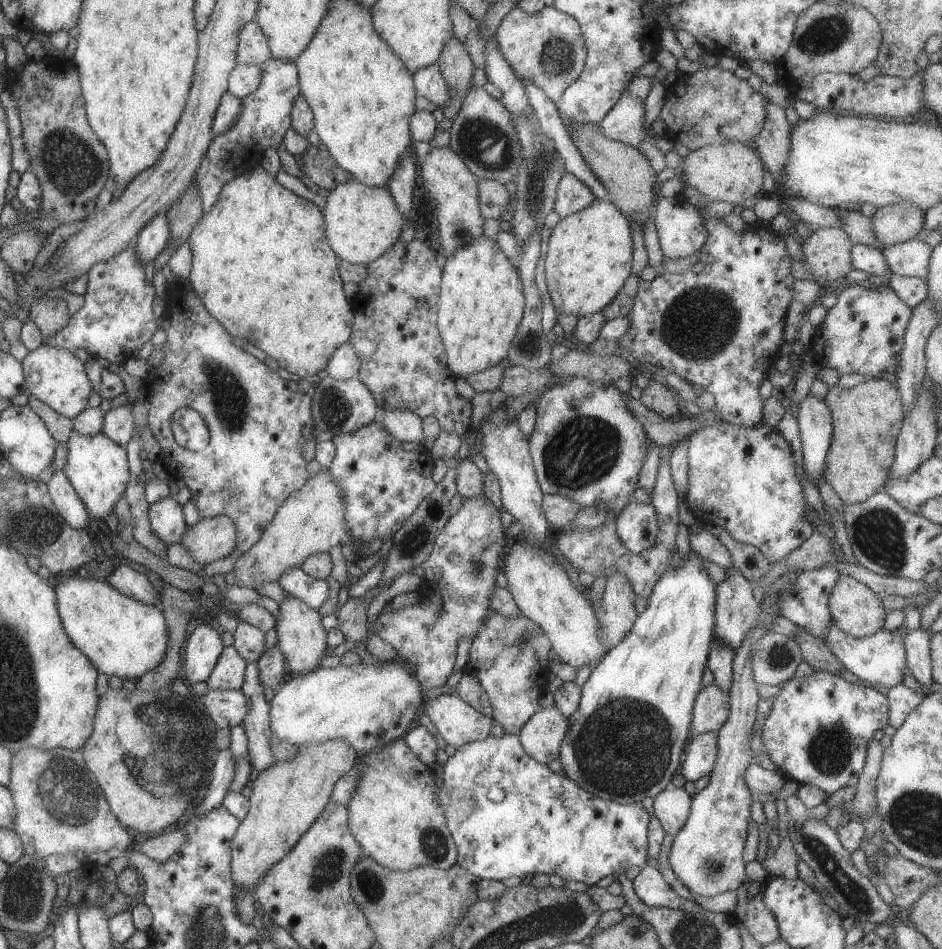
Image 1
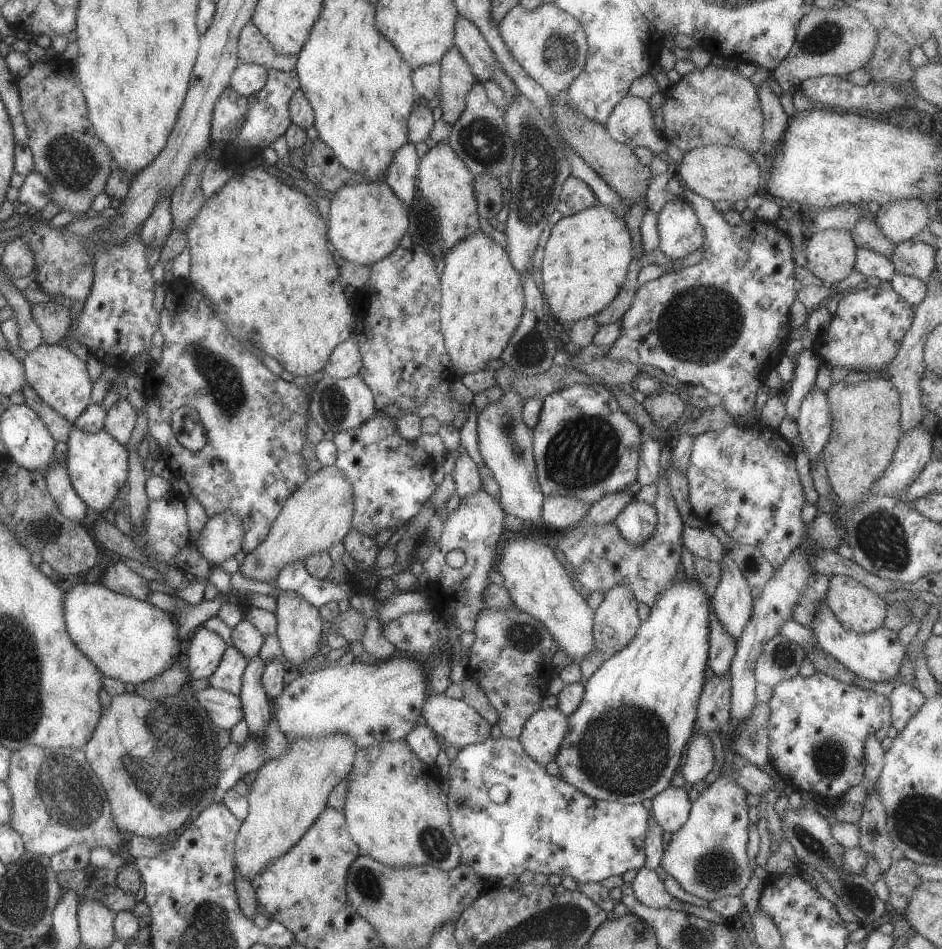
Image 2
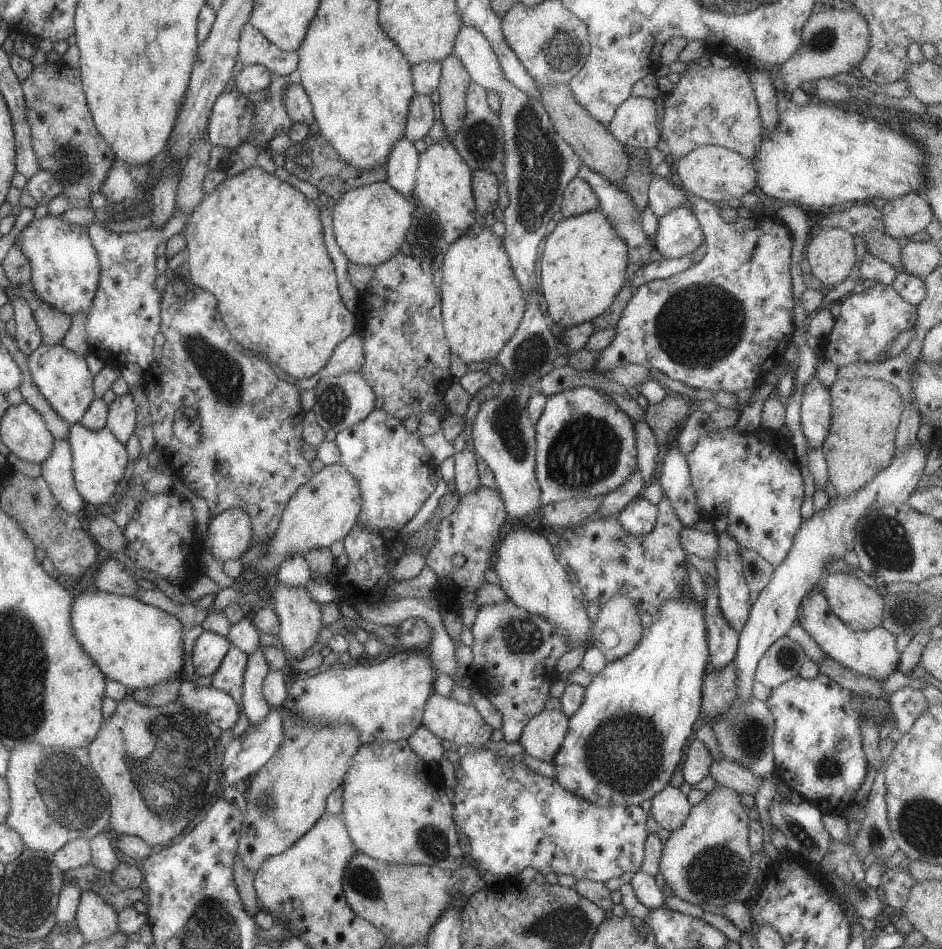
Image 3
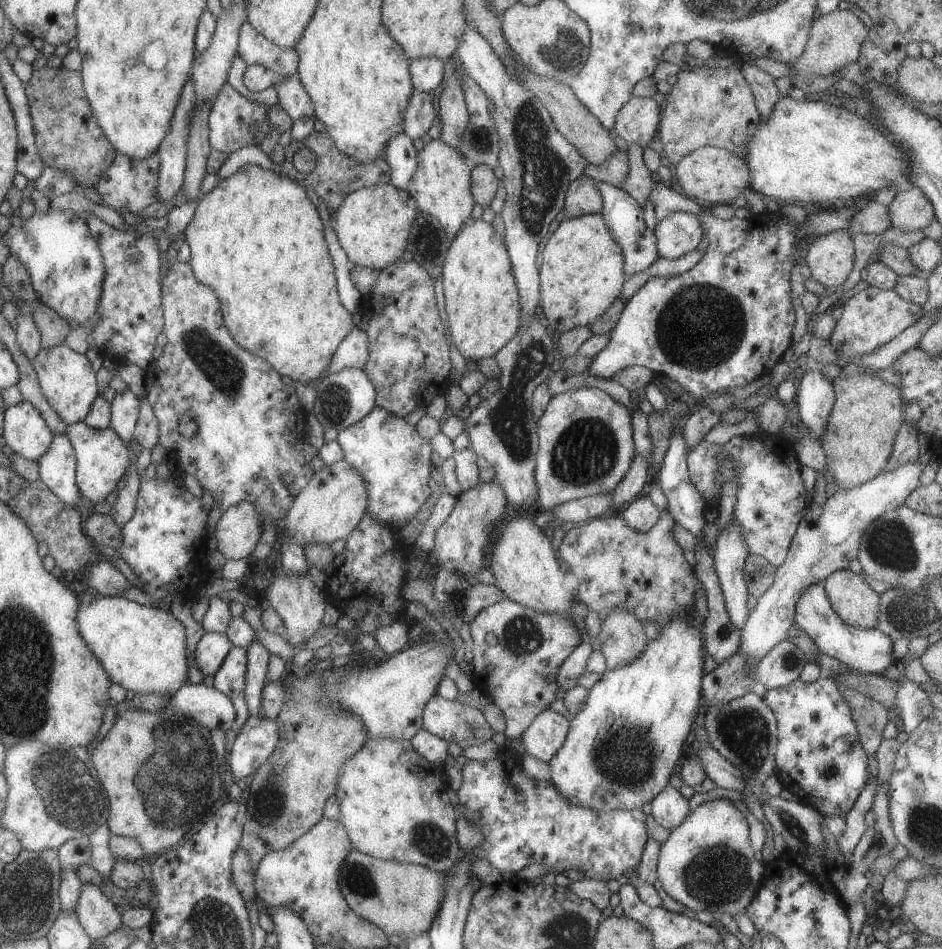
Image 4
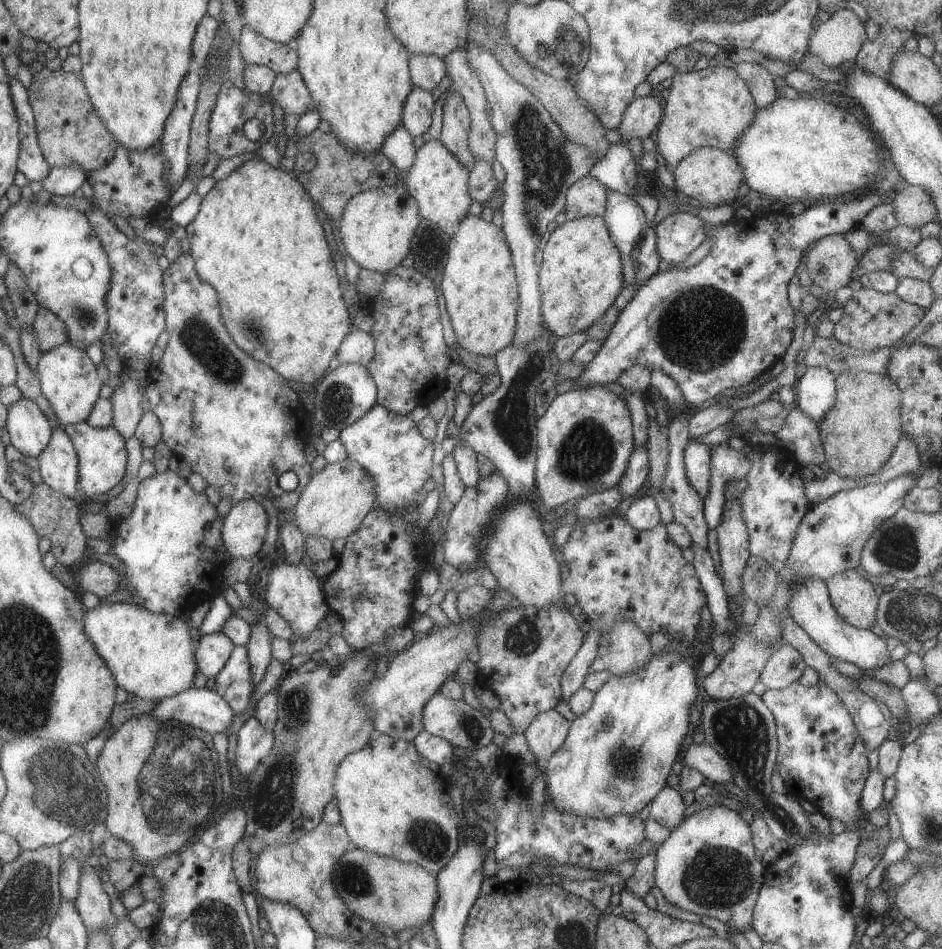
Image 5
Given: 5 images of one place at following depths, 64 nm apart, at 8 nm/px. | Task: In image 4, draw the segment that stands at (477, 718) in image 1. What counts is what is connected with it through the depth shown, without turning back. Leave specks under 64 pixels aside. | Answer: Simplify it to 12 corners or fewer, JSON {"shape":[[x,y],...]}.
{"shape":[[437,694],[422,729],[463,749],[493,734],[480,710]]}

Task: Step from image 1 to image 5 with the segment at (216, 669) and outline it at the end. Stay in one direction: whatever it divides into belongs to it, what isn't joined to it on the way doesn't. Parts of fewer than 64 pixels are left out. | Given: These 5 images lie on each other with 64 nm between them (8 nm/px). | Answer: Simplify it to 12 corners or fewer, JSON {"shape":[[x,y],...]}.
{"shape":[[234,646],[214,678],[235,715],[253,688],[246,646]]}

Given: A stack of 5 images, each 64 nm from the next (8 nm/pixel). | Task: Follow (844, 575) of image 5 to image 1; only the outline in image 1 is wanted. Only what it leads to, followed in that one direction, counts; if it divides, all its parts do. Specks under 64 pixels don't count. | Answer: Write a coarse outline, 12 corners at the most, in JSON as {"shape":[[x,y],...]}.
{"shape":[[848,575],[831,588],[833,624],[853,638],[882,629],[880,596]]}

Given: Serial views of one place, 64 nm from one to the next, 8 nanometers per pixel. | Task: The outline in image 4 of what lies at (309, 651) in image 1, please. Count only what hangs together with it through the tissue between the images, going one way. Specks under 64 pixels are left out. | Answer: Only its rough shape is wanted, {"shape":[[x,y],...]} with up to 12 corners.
{"shape":[[308,574],[273,575],[265,598],[301,649],[328,604]]}

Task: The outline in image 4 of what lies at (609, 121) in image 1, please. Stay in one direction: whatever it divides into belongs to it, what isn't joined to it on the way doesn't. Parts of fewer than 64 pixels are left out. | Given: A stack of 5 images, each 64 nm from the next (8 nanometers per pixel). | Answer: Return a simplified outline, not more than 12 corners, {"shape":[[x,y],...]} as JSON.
{"shape":[[632,97],[619,108],[611,133],[645,149],[658,136],[654,99]]}

